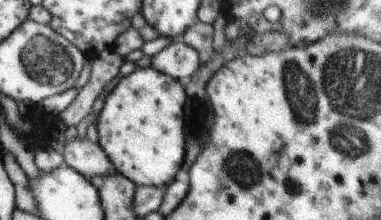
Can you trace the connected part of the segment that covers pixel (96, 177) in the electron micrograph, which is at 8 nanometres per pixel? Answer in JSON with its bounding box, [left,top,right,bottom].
[63,138,116,189]

